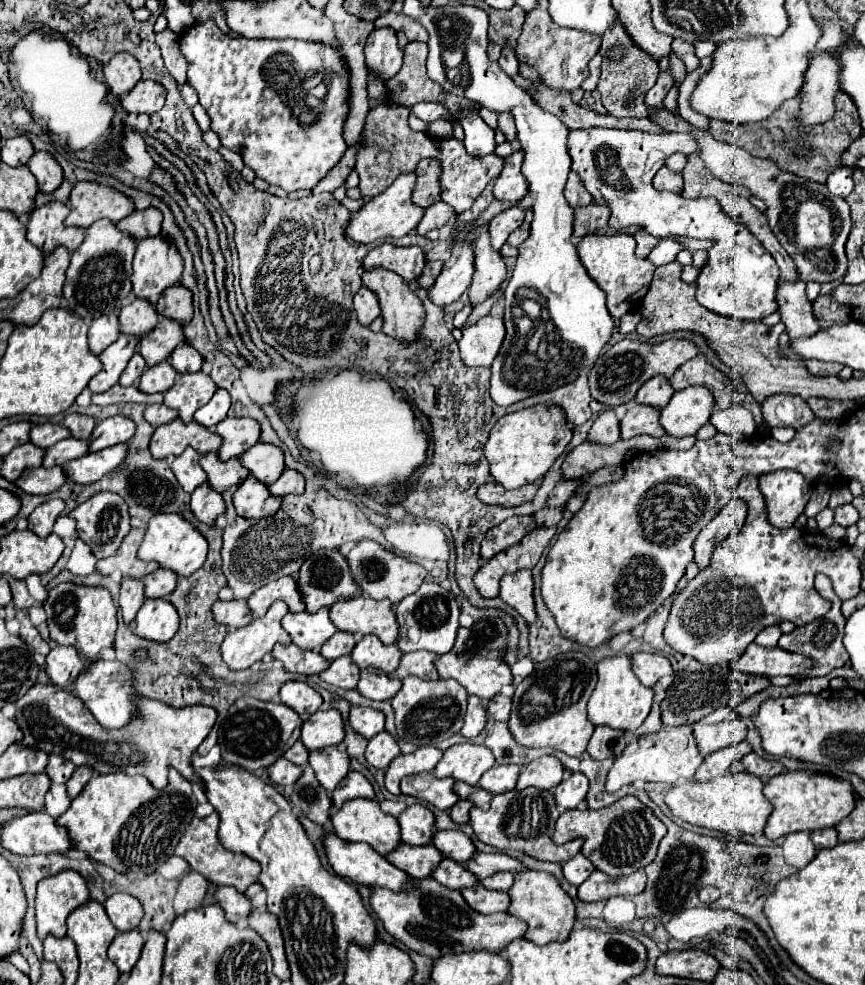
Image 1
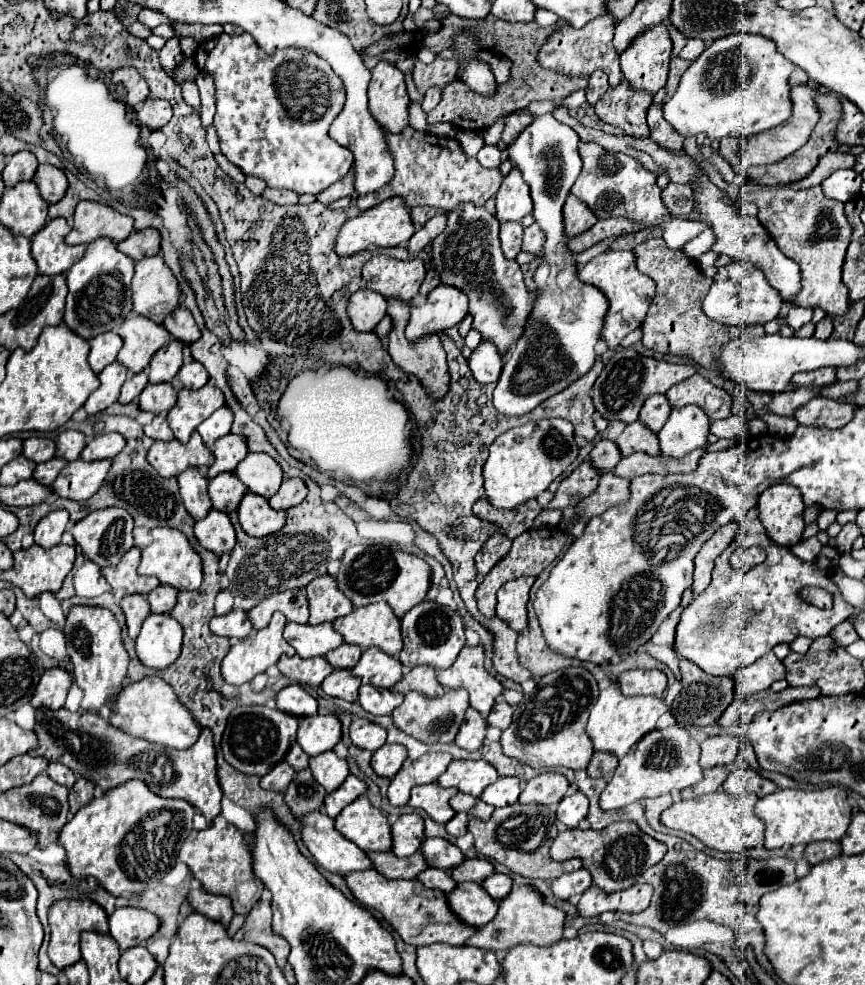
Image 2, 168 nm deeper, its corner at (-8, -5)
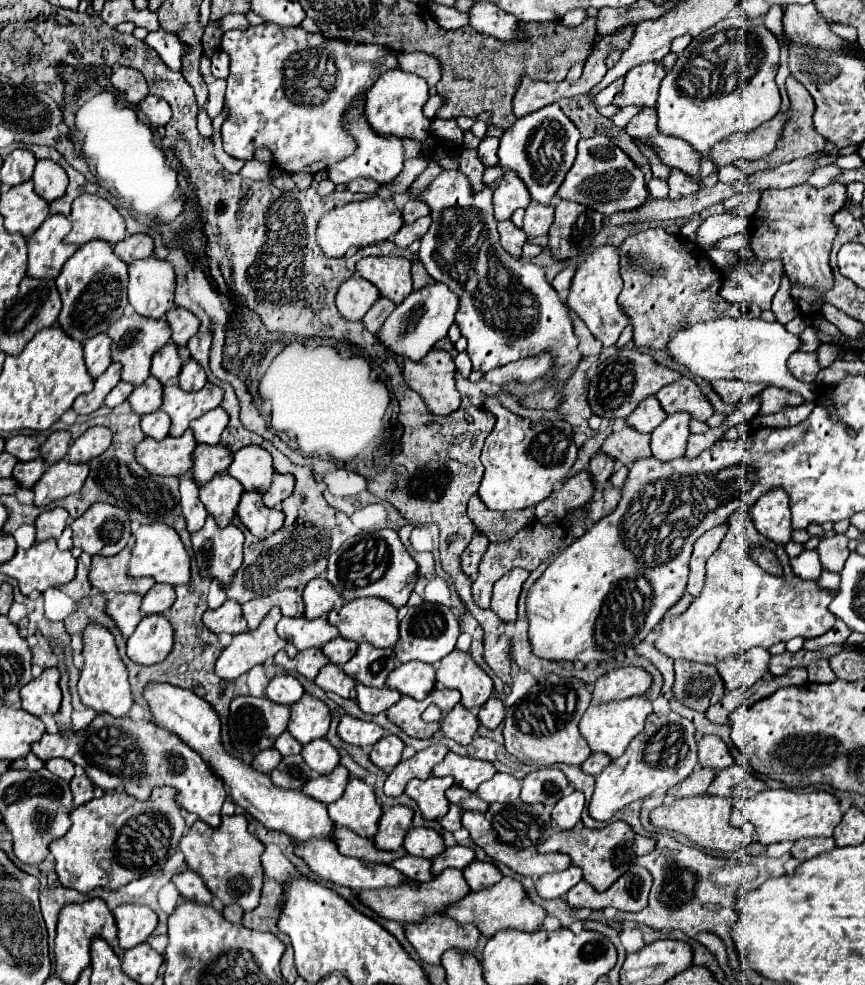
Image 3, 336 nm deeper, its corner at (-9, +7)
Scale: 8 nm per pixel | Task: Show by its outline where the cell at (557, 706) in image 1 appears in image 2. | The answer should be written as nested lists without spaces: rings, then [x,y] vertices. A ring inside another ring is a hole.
[[[578,666],[556,670],[540,678],[532,694],[526,694],[518,706],[514,706],[512,724],[502,732],[500,744],[506,756],[520,760],[532,768],[566,766],[572,770],[584,770],[594,754],[592,740],[584,728],[588,712],[598,700],[598,682],[594,676]]]

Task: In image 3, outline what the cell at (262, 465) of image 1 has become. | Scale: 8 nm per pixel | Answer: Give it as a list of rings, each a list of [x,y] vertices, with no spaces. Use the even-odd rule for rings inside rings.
[[[245,446],[235,452],[227,474],[243,484],[245,490],[265,492],[273,480],[273,458],[263,446]]]

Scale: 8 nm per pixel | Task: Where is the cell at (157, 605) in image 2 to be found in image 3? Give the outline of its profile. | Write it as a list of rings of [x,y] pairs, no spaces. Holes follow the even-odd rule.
[[[155,584],[145,596],[141,604],[143,614],[163,614],[173,606],[175,600],[175,588],[171,584]]]

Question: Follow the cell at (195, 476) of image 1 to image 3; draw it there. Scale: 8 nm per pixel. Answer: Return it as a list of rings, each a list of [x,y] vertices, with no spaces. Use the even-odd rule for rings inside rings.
[[[189,474],[179,478],[179,488],[181,488],[181,508],[183,508],[183,516],[187,520],[187,530],[193,534],[197,532],[207,516],[205,506],[199,500],[199,488],[197,484],[193,484],[193,480],[189,480]]]

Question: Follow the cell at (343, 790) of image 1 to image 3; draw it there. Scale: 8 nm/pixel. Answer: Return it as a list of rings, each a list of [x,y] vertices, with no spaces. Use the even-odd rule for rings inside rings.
[[[339,764],[331,774],[311,778],[301,790],[315,800],[325,800],[325,804],[331,804],[333,800],[339,800],[343,796],[347,782],[349,782],[349,770]]]

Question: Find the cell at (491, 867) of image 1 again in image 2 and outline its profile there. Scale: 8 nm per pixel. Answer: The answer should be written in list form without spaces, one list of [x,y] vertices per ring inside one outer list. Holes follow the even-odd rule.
[[[476,858],[476,860],[464,860],[460,866],[452,868],[450,872],[450,878],[454,882],[482,882],[488,878],[488,874],[494,874],[494,868],[488,860],[482,860],[482,858]]]

